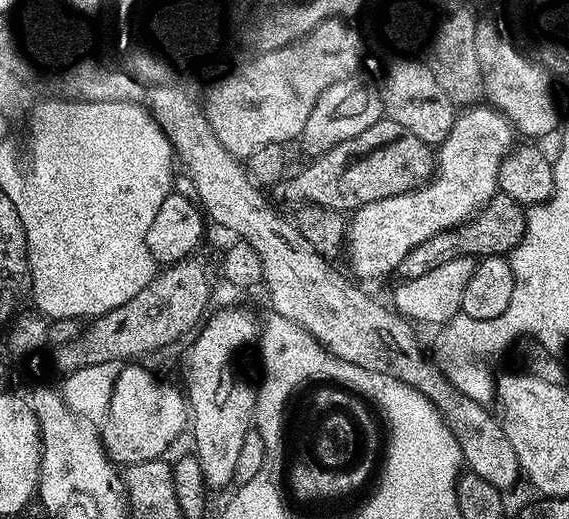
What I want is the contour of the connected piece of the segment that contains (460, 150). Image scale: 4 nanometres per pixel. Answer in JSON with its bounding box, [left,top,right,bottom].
[347,106,515,280]

